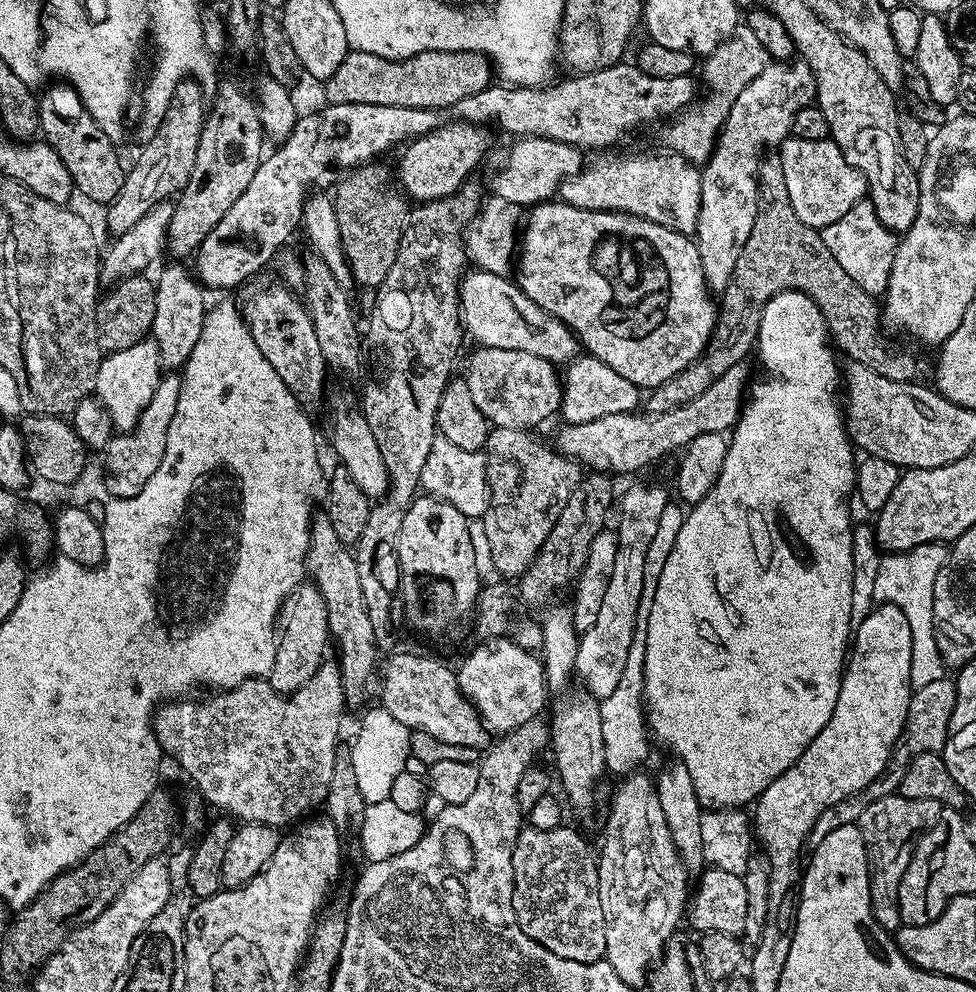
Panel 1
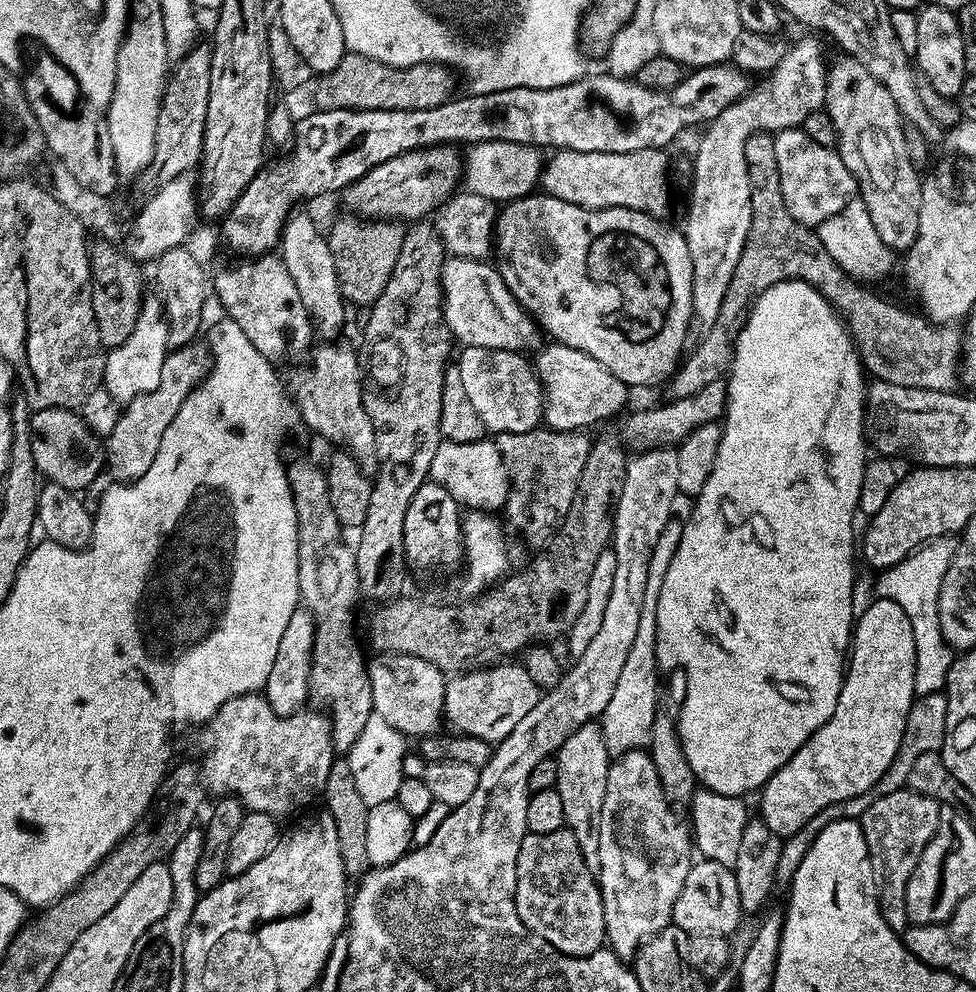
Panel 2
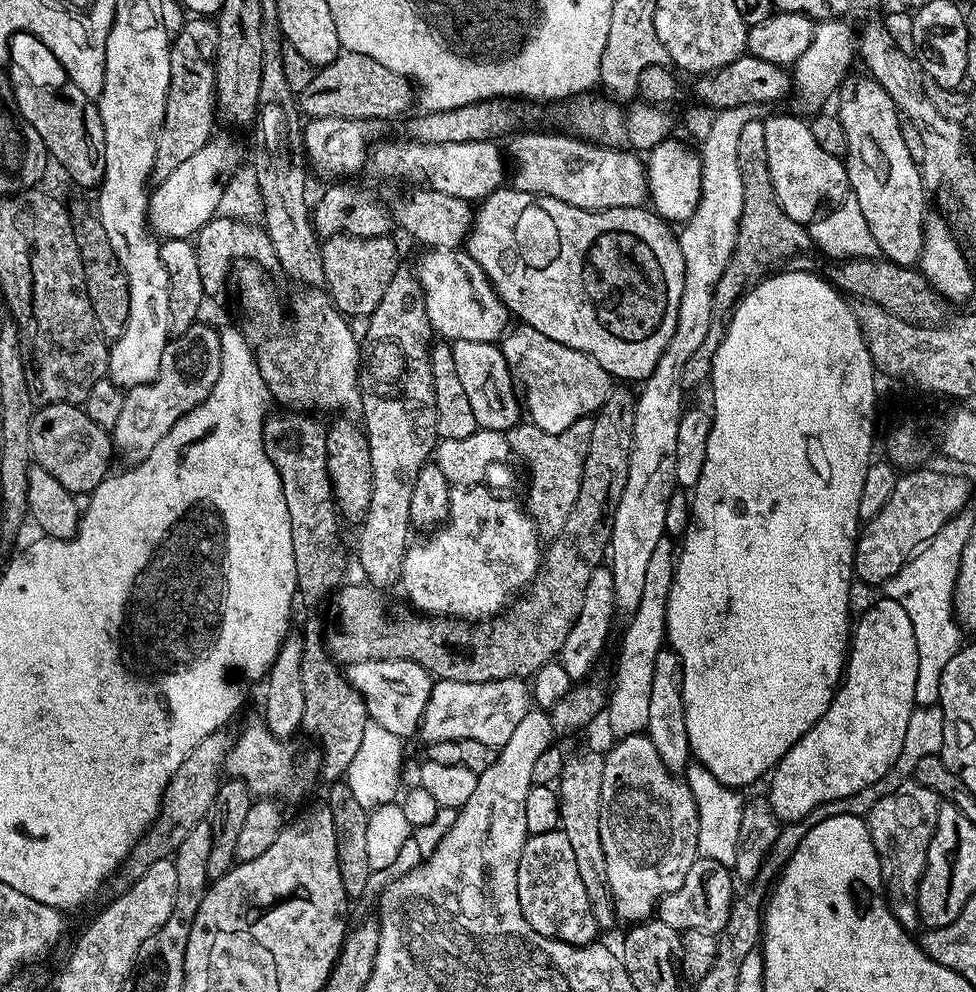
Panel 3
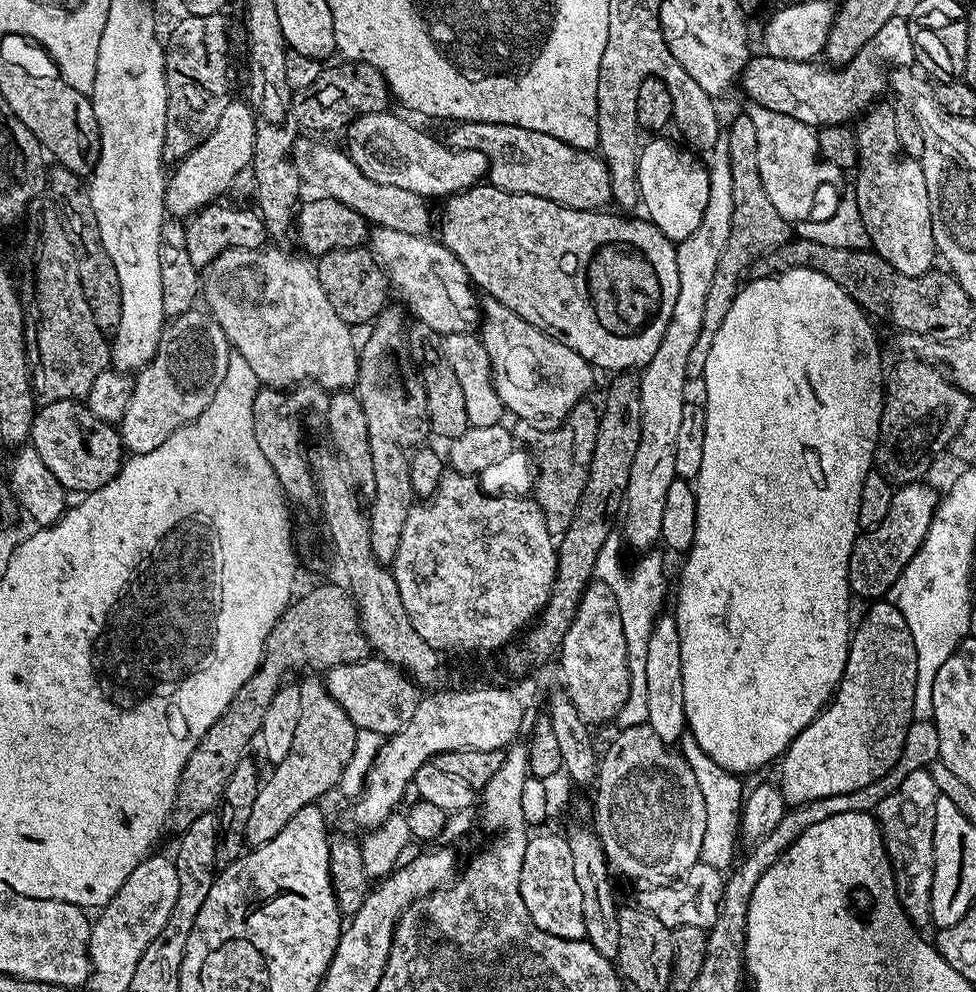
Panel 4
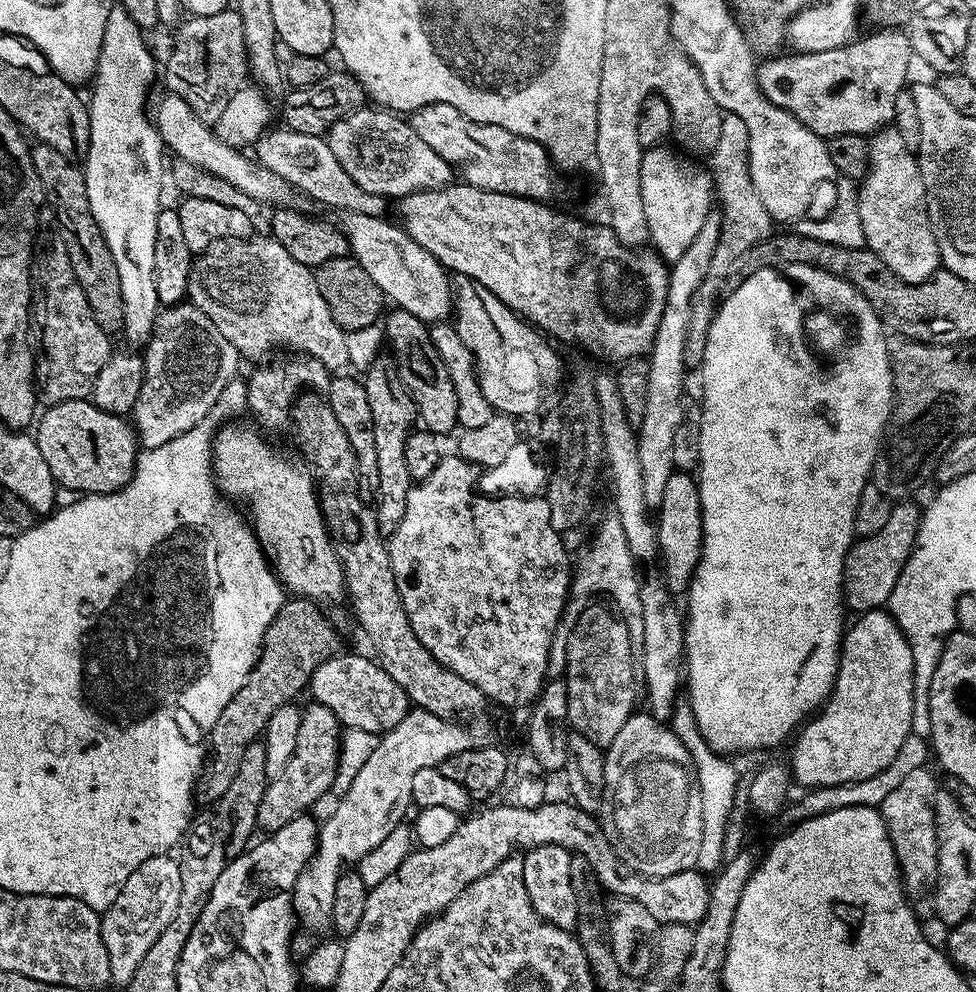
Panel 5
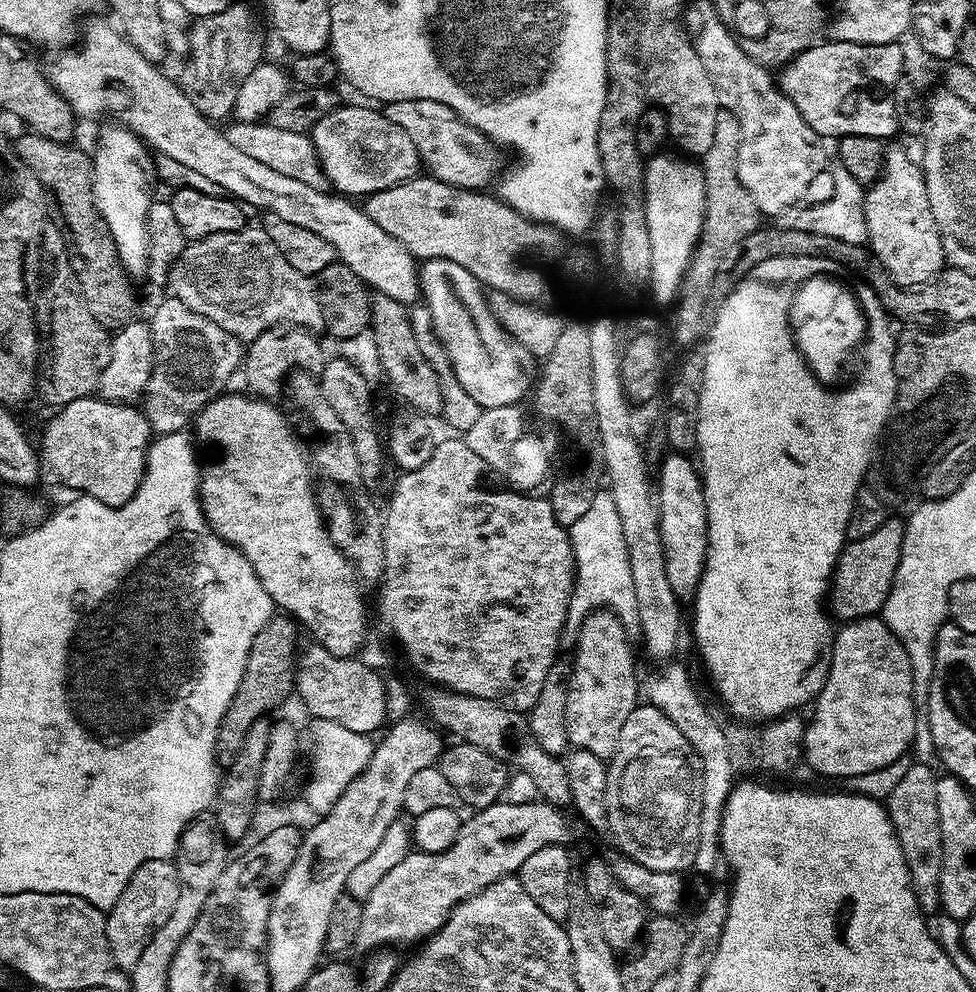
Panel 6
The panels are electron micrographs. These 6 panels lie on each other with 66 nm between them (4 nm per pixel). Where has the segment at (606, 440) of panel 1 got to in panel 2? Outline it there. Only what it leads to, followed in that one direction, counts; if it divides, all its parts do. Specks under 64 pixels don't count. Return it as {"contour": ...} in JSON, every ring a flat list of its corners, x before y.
{"contour":[[723,379,715,380,710,382,710,386,698,390,698,394,690,394,690,398,663,403,657,408,644,408,633,416,623,417,625,420,622,440,629,449,646,450,661,446,676,446,698,426,717,423,723,417,724,408,728,404,728,385]]}

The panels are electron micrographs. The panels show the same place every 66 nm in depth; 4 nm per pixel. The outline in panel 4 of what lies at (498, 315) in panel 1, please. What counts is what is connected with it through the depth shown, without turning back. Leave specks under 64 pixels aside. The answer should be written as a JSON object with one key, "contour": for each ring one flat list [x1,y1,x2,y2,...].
{"contour":[[376,228,370,236,370,251,388,275,391,287,395,291,397,288,401,298,408,303,407,311,412,311,419,323,444,336,477,331,482,320,482,304,479,299,476,301,477,289,462,262,458,262,439,239,431,235,411,236,402,234,402,230]]}

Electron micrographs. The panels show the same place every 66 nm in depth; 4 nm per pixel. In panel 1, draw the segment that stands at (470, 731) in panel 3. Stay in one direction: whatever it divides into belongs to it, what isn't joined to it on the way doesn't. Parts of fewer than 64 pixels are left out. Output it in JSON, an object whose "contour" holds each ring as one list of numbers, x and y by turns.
{"contour":[[488,638,461,662,455,669,456,685,462,695,475,706,484,722,485,729,503,734,522,726,528,720,535,720,544,708,544,699,550,696,547,684,544,683,544,666,541,657,534,652,527,652,516,645,510,638]]}

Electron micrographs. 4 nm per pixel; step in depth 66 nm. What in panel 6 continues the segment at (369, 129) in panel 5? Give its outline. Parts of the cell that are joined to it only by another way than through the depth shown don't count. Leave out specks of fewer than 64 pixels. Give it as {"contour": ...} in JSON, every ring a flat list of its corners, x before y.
{"contour":[[338,106,310,129,310,135,314,146,318,150,318,158,324,168,324,176,329,185,337,193,349,198,367,198,373,192,386,190,390,186,398,186,402,182,421,175,420,155,414,146,414,142,410,140,410,134,406,134,406,130,402,130,402,126,390,122,390,118,386,118,383,111,376,109,375,112,372,108,344,108,344,106]]}

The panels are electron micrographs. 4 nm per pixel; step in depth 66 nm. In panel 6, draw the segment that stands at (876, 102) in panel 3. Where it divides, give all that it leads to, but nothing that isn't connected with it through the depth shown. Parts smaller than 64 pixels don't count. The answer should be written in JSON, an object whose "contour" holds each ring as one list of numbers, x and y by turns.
{"contour":[[889,147,885,151,880,176,864,194,864,217,868,235,866,244,875,263,883,268,900,287,913,289,921,284,926,284,945,267,946,261,938,226,934,226,934,214,930,214,930,198,926,194,924,169,917,161,915,164,902,149]]}

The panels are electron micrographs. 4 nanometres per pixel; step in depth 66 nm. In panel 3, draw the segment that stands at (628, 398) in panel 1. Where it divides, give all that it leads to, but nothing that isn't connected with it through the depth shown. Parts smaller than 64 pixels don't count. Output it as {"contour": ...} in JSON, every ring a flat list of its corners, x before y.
{"contour":[[517,323,505,332,502,351,522,393,527,419,546,434,562,434,562,430,574,426,582,417,592,416,612,393,613,377,598,366,594,358,562,346,562,342,554,342,554,338,546,338,546,334,538,334,529,324]]}

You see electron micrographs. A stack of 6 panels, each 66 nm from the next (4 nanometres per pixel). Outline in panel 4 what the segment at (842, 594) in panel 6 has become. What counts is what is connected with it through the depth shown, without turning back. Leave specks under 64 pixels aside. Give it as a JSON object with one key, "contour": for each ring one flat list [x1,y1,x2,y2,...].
{"contour":[[928,482,902,484,893,491,890,514,882,518,877,528,867,529,852,547,848,563,848,585,852,587,853,597,884,598,889,595,898,574,902,574,910,558,914,558,914,554,922,546,936,513,937,503,938,492,936,496]]}

